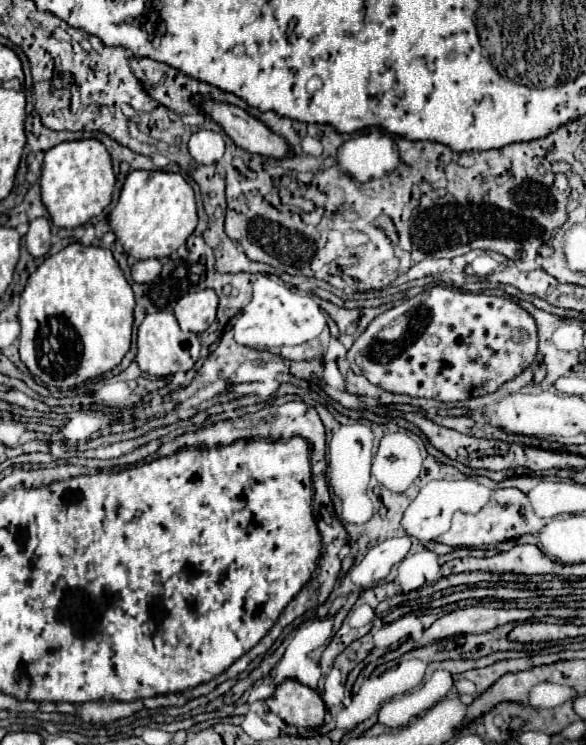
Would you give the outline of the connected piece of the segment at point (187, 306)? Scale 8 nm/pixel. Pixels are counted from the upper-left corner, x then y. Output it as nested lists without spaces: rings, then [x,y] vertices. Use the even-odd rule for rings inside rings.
[[[211,290],[187,294],[175,304],[175,318],[185,332],[205,332],[215,322],[217,302],[217,294]]]

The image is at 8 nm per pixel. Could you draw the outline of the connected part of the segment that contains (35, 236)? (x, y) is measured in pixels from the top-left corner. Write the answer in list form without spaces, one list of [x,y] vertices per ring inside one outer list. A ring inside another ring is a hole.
[[[37,218],[31,222],[29,232],[25,236],[25,244],[33,258],[47,256],[51,248],[51,232],[49,232],[49,222],[45,218]]]

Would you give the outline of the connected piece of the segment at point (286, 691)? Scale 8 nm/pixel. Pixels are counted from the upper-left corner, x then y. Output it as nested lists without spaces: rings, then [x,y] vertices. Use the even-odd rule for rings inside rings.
[[[285,680],[279,684],[275,694],[267,698],[265,704],[285,724],[297,728],[319,728],[325,718],[325,704],[321,696],[295,680]]]

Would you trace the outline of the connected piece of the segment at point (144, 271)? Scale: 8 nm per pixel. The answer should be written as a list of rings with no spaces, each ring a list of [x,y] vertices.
[[[149,258],[149,260],[139,260],[135,262],[135,266],[131,268],[131,276],[137,284],[149,284],[153,282],[161,272],[161,264],[159,260],[155,258]]]

